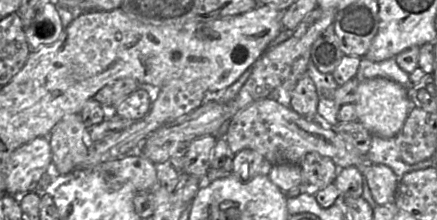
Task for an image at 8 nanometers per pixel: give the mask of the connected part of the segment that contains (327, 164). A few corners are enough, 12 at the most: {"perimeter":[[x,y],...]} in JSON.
{"perimeter":[[317,152],[300,163],[301,193],[315,196],[334,183],[335,163]]}

